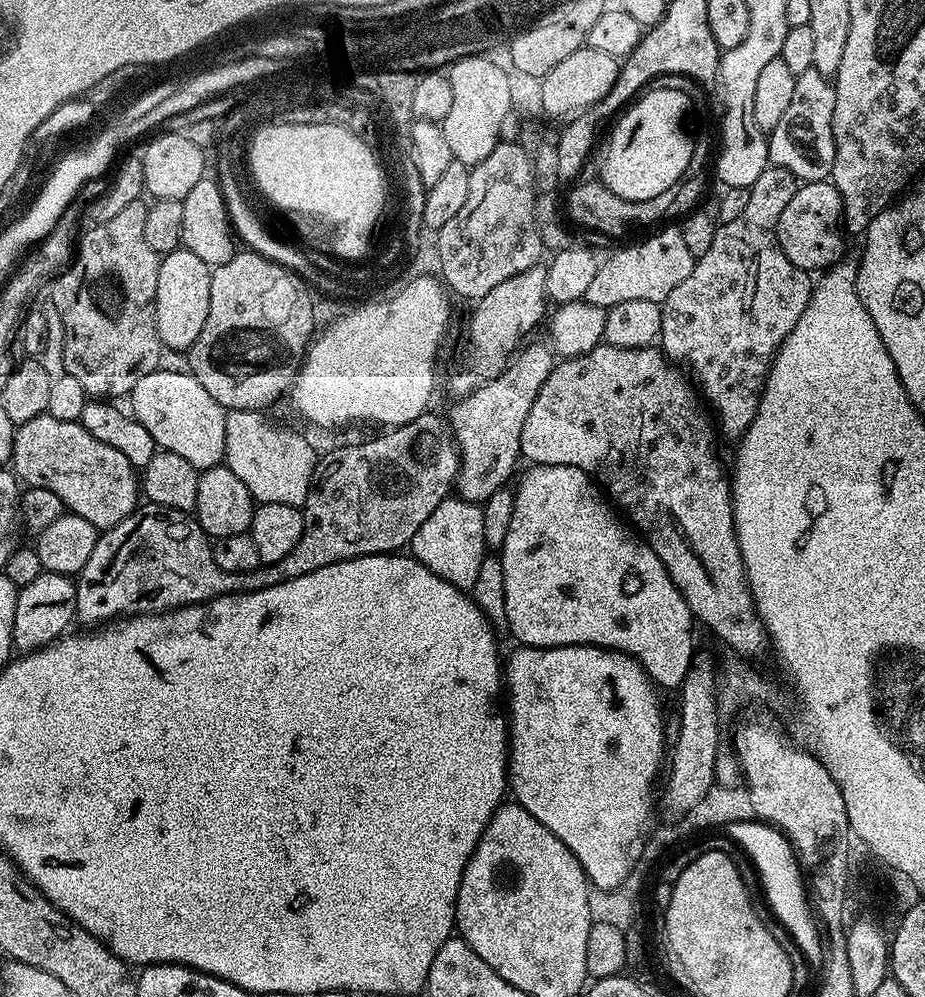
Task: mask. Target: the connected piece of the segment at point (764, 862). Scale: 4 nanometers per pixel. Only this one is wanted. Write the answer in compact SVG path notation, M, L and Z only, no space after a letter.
M754 818L731 822L725 825L724 832L746 853L753 867L756 866L768 907L801 950L810 968L821 969L826 959L826 948L821 929L819 932L817 919L808 903L806 882L792 844L779 829Z

